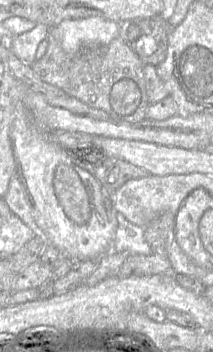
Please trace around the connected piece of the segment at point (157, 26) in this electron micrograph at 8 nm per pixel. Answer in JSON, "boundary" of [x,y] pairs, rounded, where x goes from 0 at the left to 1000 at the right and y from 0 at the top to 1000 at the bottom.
{"boundary":[[[751,48],[629,51],[563,68],[559,102],[676,185],[737,190],[784,159],[808,77]]]}

